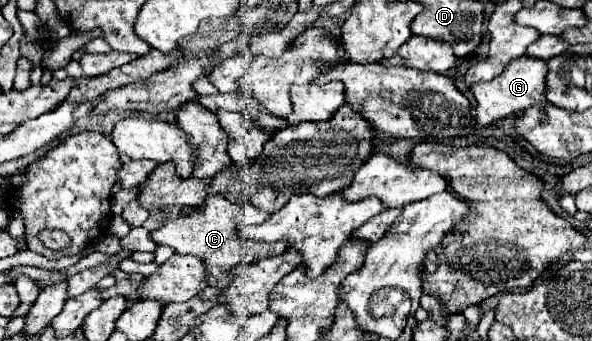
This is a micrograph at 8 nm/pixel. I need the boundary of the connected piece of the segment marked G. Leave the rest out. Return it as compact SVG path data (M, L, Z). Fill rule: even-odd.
M518 58L518 62L510 62L510 66L506 66L506 70L490 80L490 82L476 82L470 86L470 92L476 98L476 110L484 112L484 126L502 120L510 114L516 114L524 108L534 106L536 102L544 102L544 90L546 90L546 72L548 66L544 60L536 60L536 58Z

